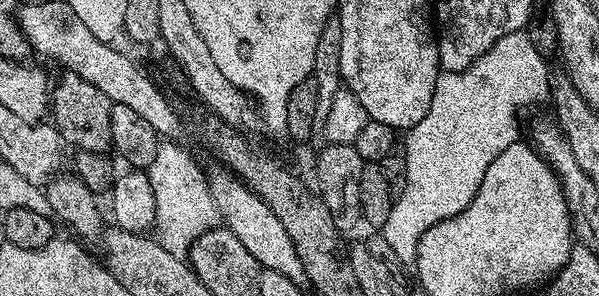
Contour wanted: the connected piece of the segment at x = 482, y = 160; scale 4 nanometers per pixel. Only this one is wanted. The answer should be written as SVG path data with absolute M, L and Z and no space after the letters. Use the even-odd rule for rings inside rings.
M514 32L507 34L496 42L490 50L486 51L475 63L471 63L463 71L440 73L437 80L437 86L434 87L433 102L429 106L429 114L425 114L425 118L421 118L419 124L414 124L406 133L407 136L407 177L403 180L403 193L401 191L394 197L392 213L389 214L388 221L385 222L381 229L381 235L385 238L385 242L389 242L389 247L393 249L393 254L397 254L397 258L405 266L414 265L417 258L417 242L421 238L421 234L425 234L425 230L429 230L429 226L433 226L437 222L441 222L445 218L453 218L457 214L461 214L461 210L465 210L465 206L469 206L469 202L473 202L473 198L477 194L477 190L481 186L481 178L485 178L485 170L489 170L489 166L493 159L497 158L501 151L508 148L512 143L518 141L519 122L517 116L519 110L527 108L542 99L545 100L550 93L550 71L543 65L543 58L535 52L534 44L529 40L528 33Z

